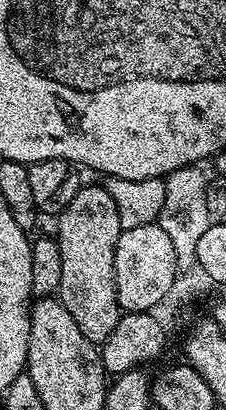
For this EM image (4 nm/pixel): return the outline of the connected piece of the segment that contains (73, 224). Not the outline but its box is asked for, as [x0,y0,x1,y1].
[54,184,122,343]

